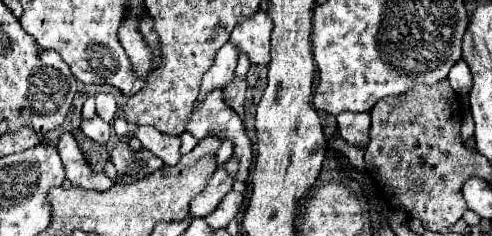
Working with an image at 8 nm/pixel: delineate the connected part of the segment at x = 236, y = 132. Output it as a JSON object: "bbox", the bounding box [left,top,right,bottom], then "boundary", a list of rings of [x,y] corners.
{"bbox":[187,90,253,182],"boundary":[[[221,90],[211,92],[203,100],[203,104],[199,104],[193,110],[187,130],[197,140],[203,140],[209,136],[217,136],[219,140],[231,140],[233,142],[233,156],[239,162],[239,170],[237,170],[235,178],[241,182],[247,180],[249,164],[253,158],[251,140],[245,134],[245,126],[243,126],[241,118],[223,102]]]}

